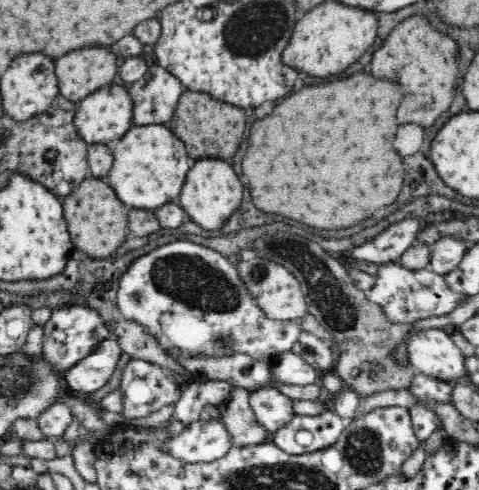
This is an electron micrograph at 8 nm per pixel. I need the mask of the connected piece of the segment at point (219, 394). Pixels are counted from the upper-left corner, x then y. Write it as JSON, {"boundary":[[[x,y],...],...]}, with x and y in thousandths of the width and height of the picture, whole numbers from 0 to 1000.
{"boundary":[[[443,773],[430,780],[399,780],[380,810],[361,827],[361,841],[342,865],[351,896],[370,894],[395,867],[411,865],[428,824],[461,829],[478,810],[486,788],[476,780]]]}

